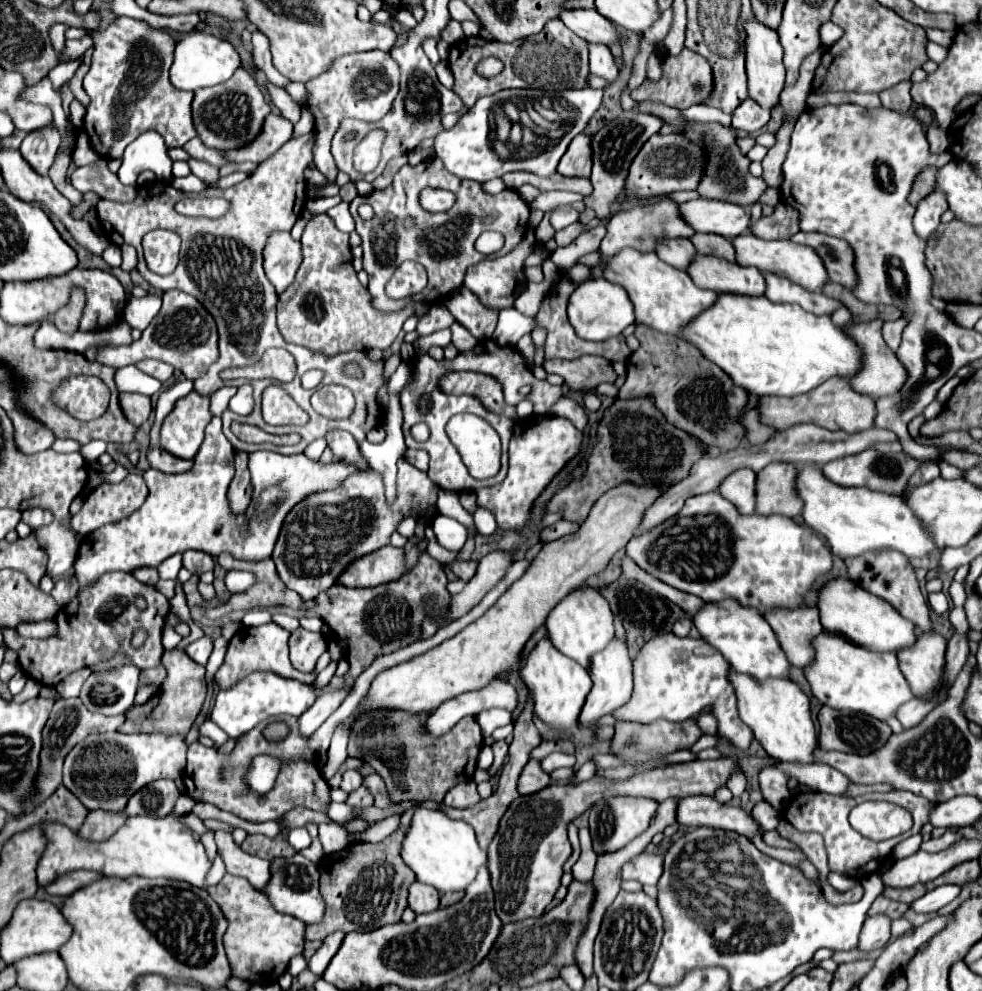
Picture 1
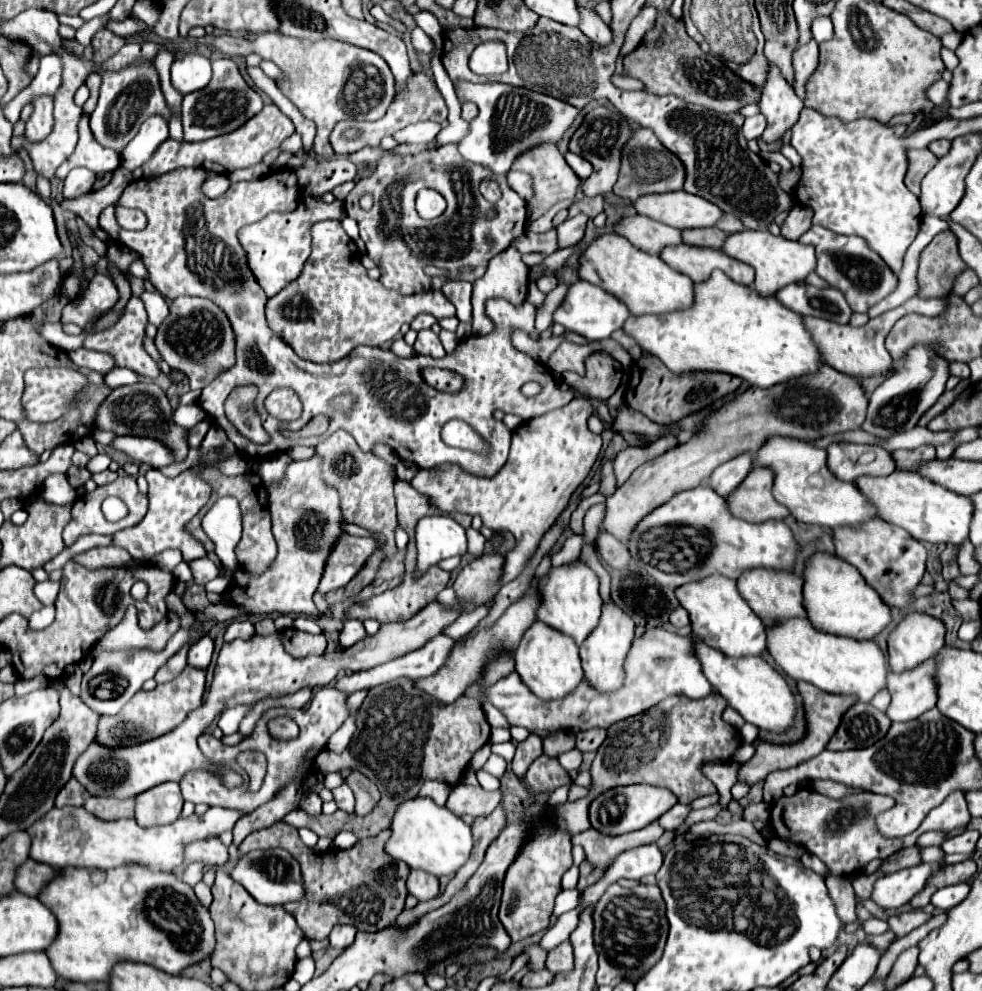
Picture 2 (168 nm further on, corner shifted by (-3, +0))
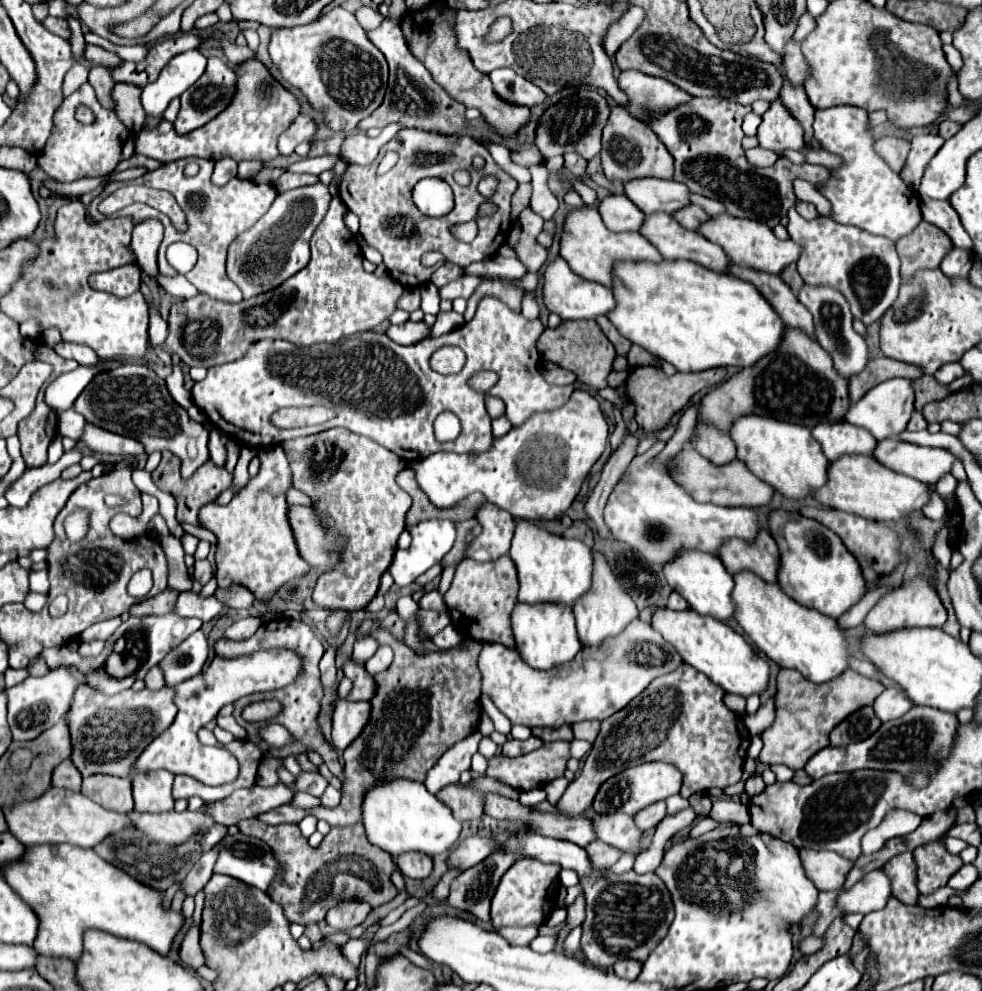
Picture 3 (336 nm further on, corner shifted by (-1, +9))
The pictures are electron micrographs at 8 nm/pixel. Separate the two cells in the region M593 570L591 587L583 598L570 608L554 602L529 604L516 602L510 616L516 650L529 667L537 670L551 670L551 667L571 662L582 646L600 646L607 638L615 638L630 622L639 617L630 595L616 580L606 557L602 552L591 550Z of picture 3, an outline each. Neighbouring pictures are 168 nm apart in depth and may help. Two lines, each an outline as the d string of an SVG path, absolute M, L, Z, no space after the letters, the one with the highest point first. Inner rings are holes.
M593 549L591 553L593 559L591 587L587 594L583 595L583 598L579 598L573 606L577 633L582 646L600 646L604 639L615 638L616 635L624 631L630 622L639 617L640 612L630 595L616 580L614 572L603 553Z
M516 602L510 616L516 650L529 667L537 670L551 670L551 667L571 662L580 651L582 643L577 633L573 608L554 602L529 604Z

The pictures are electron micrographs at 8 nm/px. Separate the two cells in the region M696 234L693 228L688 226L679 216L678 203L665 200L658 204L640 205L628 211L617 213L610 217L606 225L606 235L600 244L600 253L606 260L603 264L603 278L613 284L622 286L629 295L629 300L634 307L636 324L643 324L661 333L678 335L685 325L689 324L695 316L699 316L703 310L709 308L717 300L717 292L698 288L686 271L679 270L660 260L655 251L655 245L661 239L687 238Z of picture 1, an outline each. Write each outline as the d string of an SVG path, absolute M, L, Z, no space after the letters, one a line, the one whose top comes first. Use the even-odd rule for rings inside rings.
M665 200L658 204L640 205L628 211L617 213L610 217L606 225L606 235L600 244L600 253L606 259L615 256L623 248L634 248L641 252L654 252L655 245L661 239L687 238L696 234L693 228L688 226L679 216L678 203Z
M623 248L615 256L606 259L602 279L625 289L634 307L636 324L670 335L678 335L695 316L699 316L717 300L717 292L698 288L686 271L663 262L654 252L641 252L634 248Z

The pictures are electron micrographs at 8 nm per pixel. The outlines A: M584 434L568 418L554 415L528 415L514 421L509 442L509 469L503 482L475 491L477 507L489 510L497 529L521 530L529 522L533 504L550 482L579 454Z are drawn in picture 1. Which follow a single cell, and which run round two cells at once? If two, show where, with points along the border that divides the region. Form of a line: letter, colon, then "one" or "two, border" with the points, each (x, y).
A: one

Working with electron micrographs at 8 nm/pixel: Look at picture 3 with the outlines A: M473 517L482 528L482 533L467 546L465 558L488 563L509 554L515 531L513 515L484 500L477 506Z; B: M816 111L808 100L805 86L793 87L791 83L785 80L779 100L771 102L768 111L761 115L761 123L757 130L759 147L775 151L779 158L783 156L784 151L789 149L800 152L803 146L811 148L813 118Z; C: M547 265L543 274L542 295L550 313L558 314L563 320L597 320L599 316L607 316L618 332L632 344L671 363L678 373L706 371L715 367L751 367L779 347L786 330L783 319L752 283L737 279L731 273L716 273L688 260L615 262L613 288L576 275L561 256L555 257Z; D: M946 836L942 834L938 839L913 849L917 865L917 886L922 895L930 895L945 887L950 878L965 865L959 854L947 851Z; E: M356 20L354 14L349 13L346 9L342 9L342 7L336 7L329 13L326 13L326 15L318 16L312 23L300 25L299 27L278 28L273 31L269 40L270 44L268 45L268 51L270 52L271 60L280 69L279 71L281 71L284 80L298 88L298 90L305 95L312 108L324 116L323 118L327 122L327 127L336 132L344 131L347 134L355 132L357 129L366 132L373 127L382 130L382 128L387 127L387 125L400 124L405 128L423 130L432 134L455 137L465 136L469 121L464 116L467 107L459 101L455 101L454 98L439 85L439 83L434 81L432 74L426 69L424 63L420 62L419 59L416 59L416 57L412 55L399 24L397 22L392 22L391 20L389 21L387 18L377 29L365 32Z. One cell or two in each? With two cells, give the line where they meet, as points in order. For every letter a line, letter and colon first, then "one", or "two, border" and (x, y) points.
A: one
B: two, border (779, 99), (802, 128), (802, 139), (805, 145)
C: two, border (611, 288), (615, 305), (607, 315)
D: one
E: two, border (367, 32), (367, 38), (387, 62), (388, 77), (381, 102), (357, 126), (358, 128)

